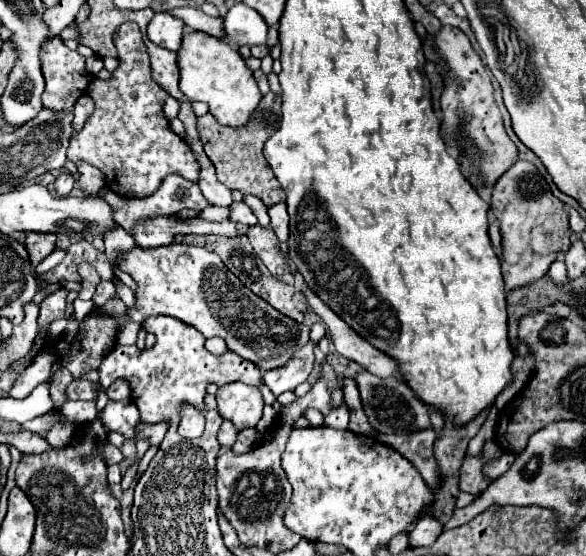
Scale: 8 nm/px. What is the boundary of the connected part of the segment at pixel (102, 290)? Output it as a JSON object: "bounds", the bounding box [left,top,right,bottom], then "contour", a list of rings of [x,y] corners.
{"bounds":[91,281,115,307],"contour":[[[101,281],[101,283],[97,285],[91,301],[93,301],[97,307],[103,307],[103,305],[113,297],[113,293],[115,293],[115,285],[113,285],[111,281]]]}

